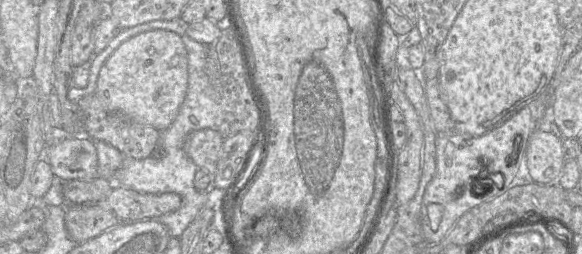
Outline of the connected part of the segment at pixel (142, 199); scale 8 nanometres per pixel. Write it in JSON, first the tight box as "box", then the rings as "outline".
{"box":[81,184,182,222],"outline":[[[115,184],[112,192],[105,198],[95,202],[94,204],[81,204],[81,205],[97,205],[105,210],[111,211],[119,219],[119,221],[121,220],[123,222],[135,222],[135,221],[141,221],[146,219],[158,218],[161,215],[176,211],[177,209],[180,208],[181,203],[182,203],[182,199],[176,193],[169,192],[169,193],[162,193],[162,194],[148,194],[148,193],[138,192]]]}

